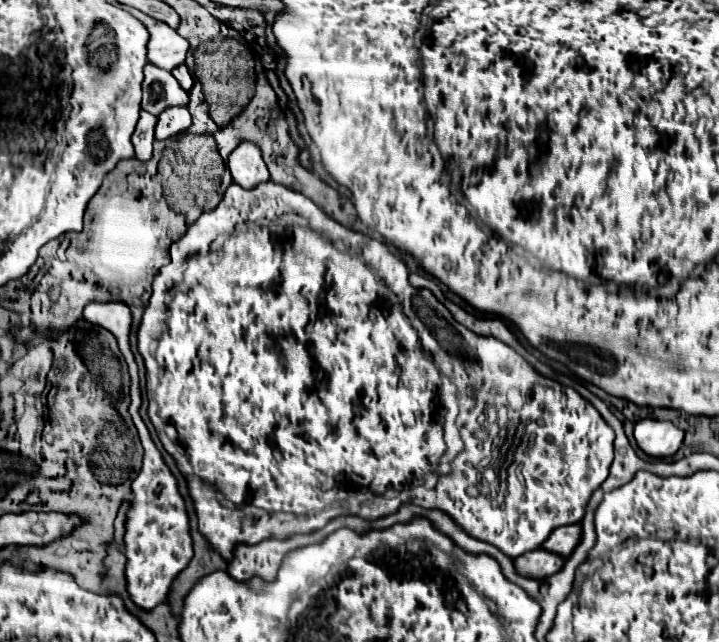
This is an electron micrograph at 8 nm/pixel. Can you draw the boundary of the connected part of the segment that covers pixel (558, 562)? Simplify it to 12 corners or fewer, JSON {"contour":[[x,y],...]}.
{"contour":[[544,548],[522,554],[516,570],[546,578],[564,566],[562,556]]}

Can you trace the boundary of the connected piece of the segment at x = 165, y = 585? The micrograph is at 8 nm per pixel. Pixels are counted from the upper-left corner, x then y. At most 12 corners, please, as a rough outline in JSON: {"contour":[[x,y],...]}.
{"contour":[[146,426],[126,580],[146,610],[192,558],[186,502]]}

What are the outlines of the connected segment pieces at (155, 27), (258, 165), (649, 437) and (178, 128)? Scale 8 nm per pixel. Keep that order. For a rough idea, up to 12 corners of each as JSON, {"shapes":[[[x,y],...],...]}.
{"shapes":[[[128,10],[150,32],[148,60],[172,70],[184,64],[190,44],[174,28]],[[242,142],[228,158],[232,178],[242,188],[268,180],[256,144]],[[644,418],[634,438],[648,456],[674,456],[684,430]],[[170,106],[158,116],[156,140],[188,130],[188,106]]]}

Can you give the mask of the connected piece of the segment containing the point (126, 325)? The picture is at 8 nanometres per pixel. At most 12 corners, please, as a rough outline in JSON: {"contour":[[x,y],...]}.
{"contour":[[124,302],[88,304],[84,318],[116,334],[130,366],[130,414],[140,416],[138,366],[130,350],[132,314]]}

